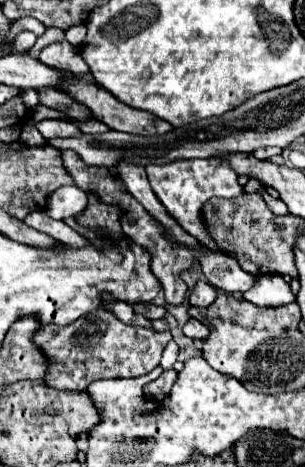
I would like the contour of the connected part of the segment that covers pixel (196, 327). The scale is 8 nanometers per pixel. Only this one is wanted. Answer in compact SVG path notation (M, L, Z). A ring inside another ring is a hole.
M190 319L186 325L184 325L184 335L186 337L190 337L190 339L204 339L206 335L208 335L208 329L200 323L200 321L196 321L196 319Z

